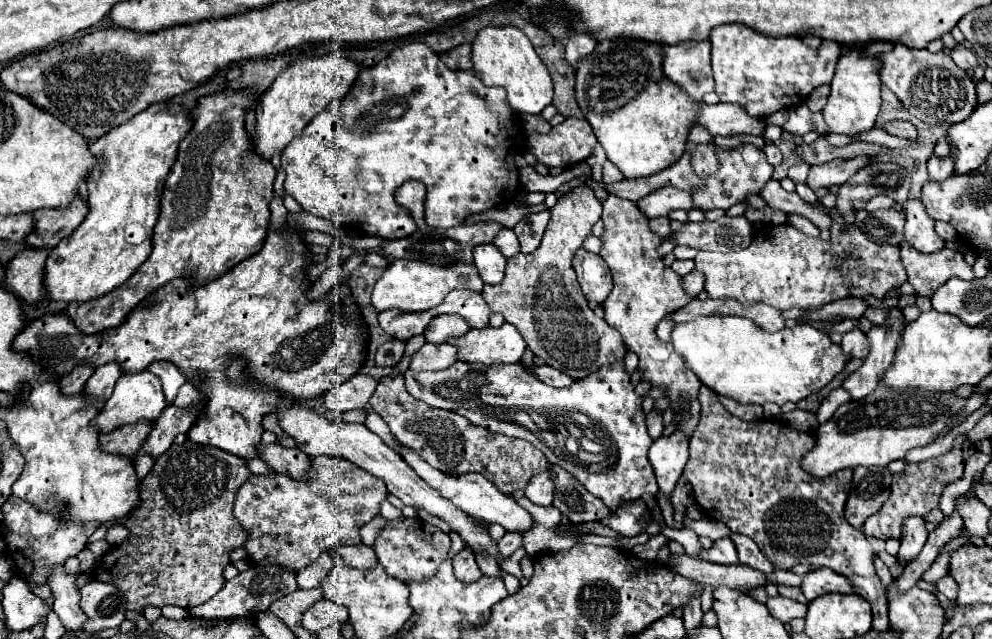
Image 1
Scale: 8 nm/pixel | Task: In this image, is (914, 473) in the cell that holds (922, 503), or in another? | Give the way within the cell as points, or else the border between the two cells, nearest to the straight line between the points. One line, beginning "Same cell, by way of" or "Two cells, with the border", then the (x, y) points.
Same cell, by way of (915, 488)

